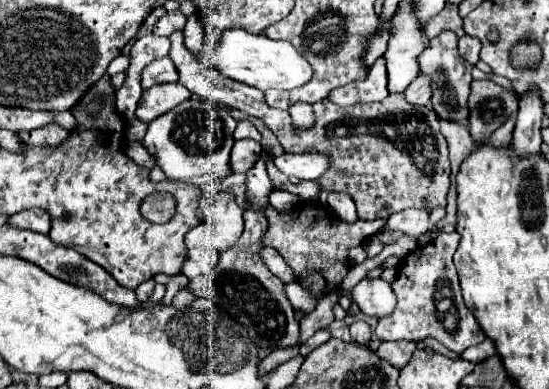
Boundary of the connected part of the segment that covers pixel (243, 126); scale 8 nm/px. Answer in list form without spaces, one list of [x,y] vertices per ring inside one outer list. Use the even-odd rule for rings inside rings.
[[[239,121],[237,129],[235,129],[235,139],[253,139],[253,141],[259,141],[261,135],[259,135],[259,131],[249,121]]]

